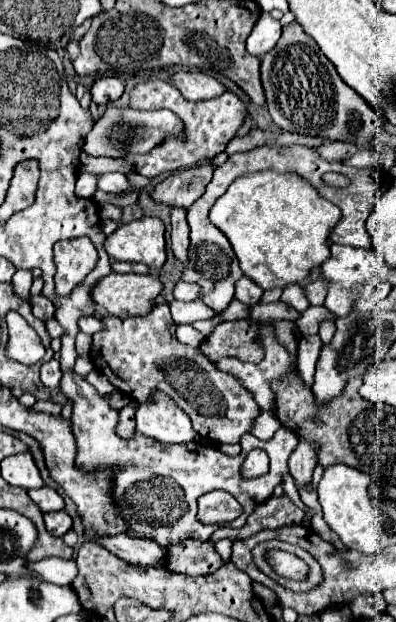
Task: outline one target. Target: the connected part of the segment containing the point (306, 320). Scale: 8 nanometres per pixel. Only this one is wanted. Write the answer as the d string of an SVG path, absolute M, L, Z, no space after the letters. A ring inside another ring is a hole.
M309 306L301 318L297 320L297 326L303 334L317 334L319 332L319 324L323 320L337 320L335 314L331 310L327 310L327 306Z

